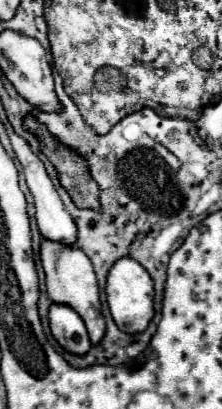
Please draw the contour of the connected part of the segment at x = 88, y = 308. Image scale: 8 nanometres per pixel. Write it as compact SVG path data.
M45 240L41 244L41 264L45 268L45 282L47 282L47 292L53 304L67 304L71 306L85 322L91 344L99 346L101 338L105 336L105 318L101 314L101 300L99 300L99 286L95 272L91 268L91 260L79 252L77 246L65 246L59 242Z

